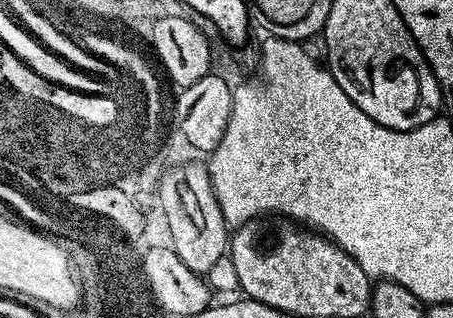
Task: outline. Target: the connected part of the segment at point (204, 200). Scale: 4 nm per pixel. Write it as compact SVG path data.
M204 161L181 162L177 168L162 176L161 187L157 190L161 197L161 210L165 213L165 226L169 229L168 241L179 260L183 260L191 272L205 276L215 260L226 257L227 223L213 191L208 165Z

